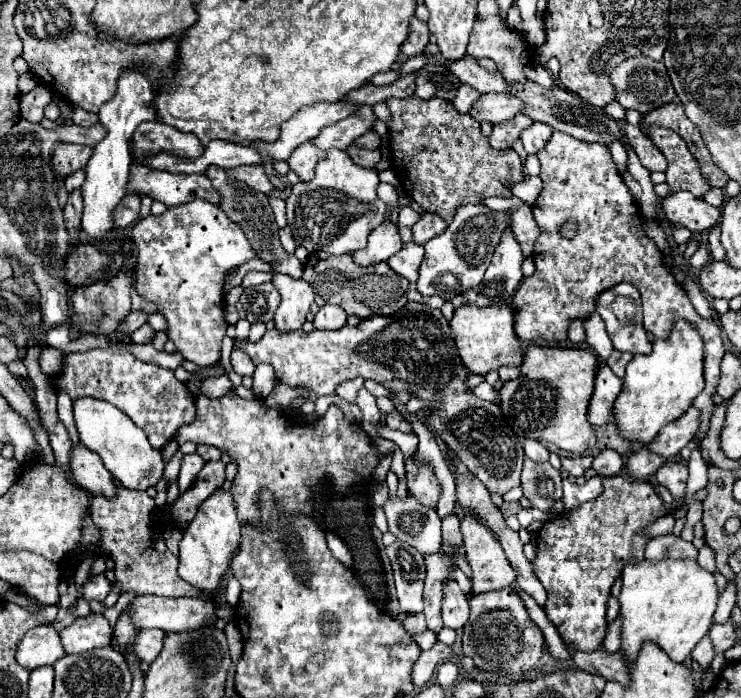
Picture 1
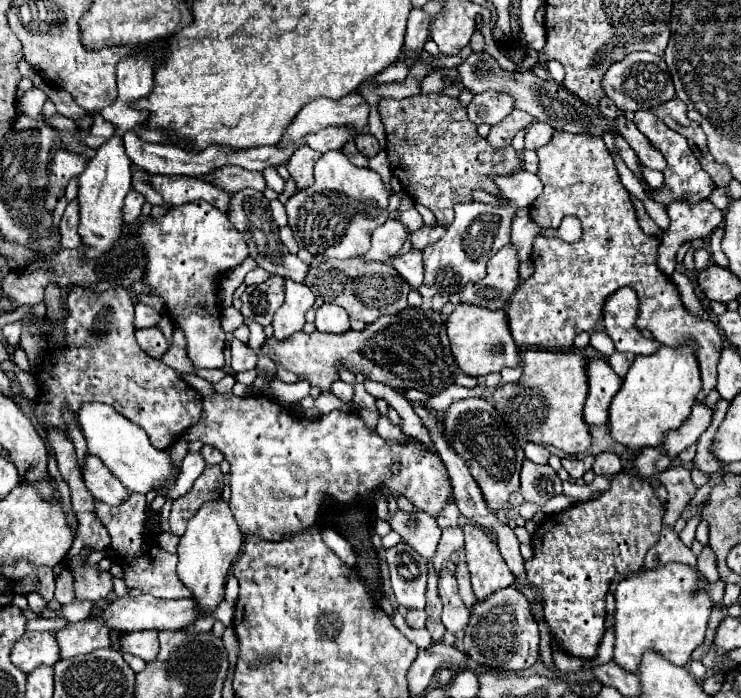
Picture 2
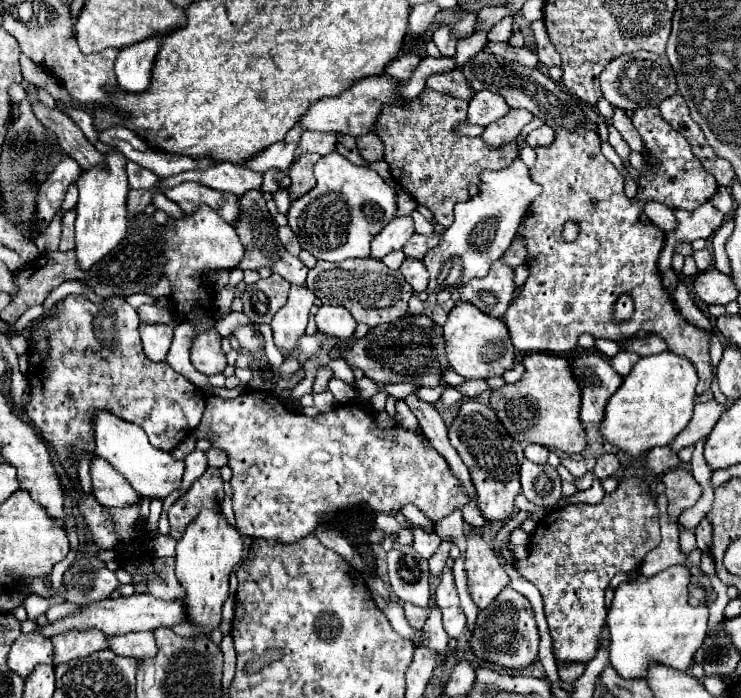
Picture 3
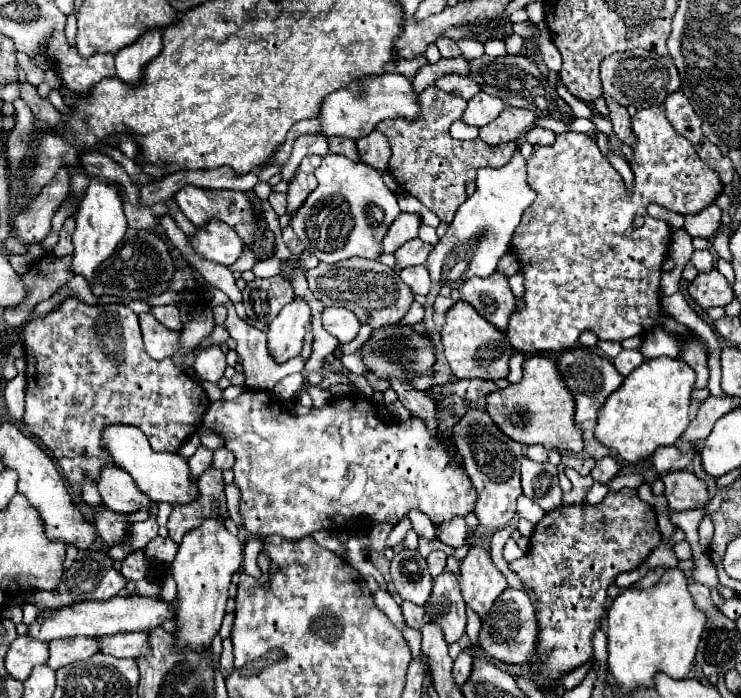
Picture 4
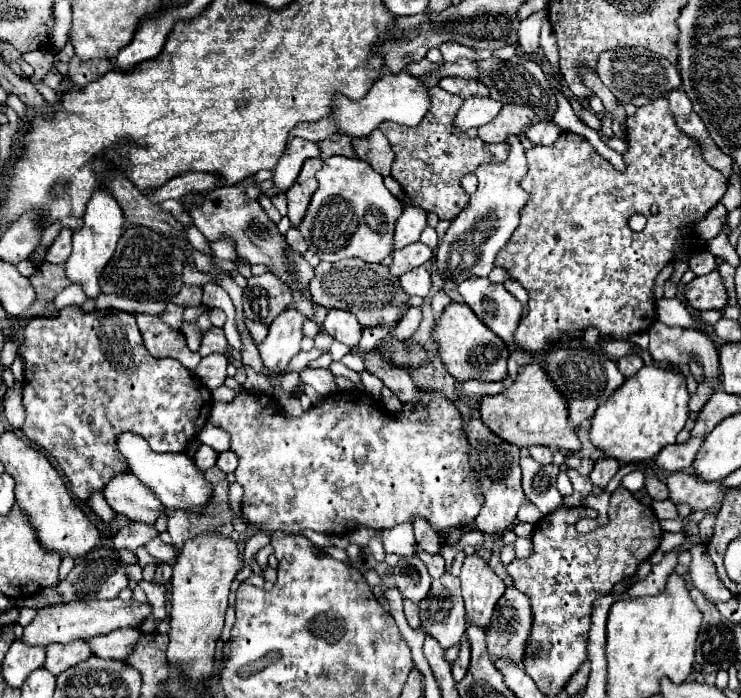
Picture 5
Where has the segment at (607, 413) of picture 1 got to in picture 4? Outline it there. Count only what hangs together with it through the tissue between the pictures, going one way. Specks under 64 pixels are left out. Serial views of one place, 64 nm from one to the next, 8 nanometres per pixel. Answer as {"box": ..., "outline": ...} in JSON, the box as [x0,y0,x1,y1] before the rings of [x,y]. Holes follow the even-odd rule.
{"box":[558,346,624,424],"outline":[[[574,346],[568,352],[564,352],[558,358],[558,364],[560,364],[560,372],[562,372],[568,388],[576,396],[576,416],[574,418],[576,418],[578,424],[582,424],[586,420],[596,420],[602,404],[606,402],[606,398],[614,390],[618,390],[618,386],[624,380],[624,376],[616,372],[610,358],[606,358],[602,352],[586,350],[586,348],[580,348],[580,346]]]}

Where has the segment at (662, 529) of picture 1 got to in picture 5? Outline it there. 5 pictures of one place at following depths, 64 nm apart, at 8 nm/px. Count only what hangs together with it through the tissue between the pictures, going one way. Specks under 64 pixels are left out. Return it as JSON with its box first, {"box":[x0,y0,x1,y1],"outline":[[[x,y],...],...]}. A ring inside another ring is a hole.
{"box":[666,472,724,510],"outline":[[[686,472],[670,474],[666,486],[668,498],[674,504],[688,504],[692,510],[708,510],[724,498],[724,488],[720,484],[702,482],[698,476]]]}

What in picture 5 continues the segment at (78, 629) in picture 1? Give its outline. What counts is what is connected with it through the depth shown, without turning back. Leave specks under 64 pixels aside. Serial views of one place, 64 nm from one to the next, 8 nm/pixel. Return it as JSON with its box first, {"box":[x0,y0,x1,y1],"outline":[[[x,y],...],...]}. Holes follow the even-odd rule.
{"box":[44,640,92,676],"outline":[[[72,640],[68,644],[48,644],[44,668],[58,676],[62,670],[78,662],[84,662],[90,656],[92,656],[92,650],[88,648],[86,640]]]}

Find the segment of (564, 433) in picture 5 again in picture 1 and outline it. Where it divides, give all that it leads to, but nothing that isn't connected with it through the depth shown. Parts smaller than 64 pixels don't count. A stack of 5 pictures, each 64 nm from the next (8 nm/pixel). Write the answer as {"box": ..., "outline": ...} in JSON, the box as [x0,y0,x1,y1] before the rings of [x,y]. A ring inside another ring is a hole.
{"box":[498,344,600,454],"outline":[[[530,344],[524,352],[520,376],[504,382],[498,400],[512,430],[540,442],[552,442],[560,450],[582,454],[596,444],[594,428],[588,424],[588,400],[596,382],[600,360],[588,348],[558,348]]]}

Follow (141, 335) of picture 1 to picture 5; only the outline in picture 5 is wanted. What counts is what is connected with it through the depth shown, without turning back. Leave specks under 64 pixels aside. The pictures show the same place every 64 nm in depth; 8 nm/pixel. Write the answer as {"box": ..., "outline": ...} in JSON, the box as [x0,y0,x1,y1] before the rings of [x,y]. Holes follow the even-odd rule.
{"box":[135,313,200,371],"outline":[[[138,313],[135,314],[135,318],[138,320],[138,328],[142,332],[144,346],[154,358],[174,358],[188,370],[194,371],[196,364],[200,362],[200,354],[194,353],[188,348],[182,332],[172,330],[158,316]]]}

